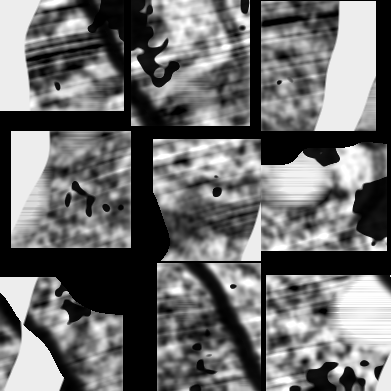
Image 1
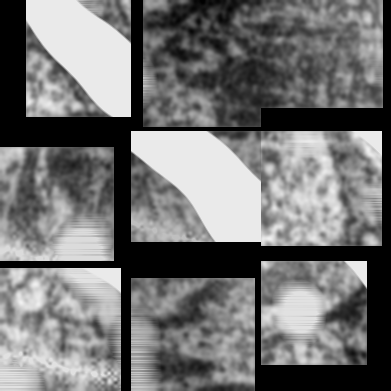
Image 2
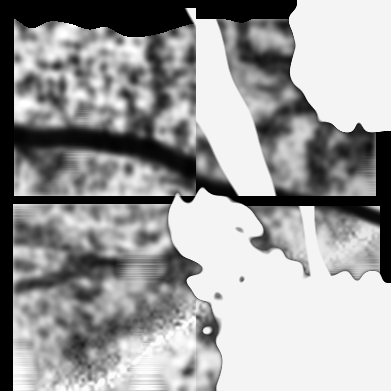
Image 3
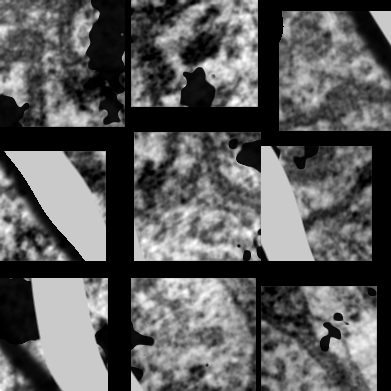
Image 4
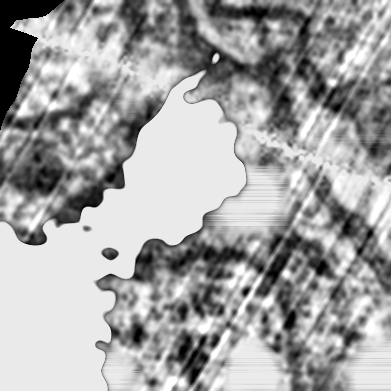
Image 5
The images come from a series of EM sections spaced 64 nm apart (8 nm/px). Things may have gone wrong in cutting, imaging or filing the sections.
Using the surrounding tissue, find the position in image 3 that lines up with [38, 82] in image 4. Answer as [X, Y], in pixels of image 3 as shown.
[312, 164]

